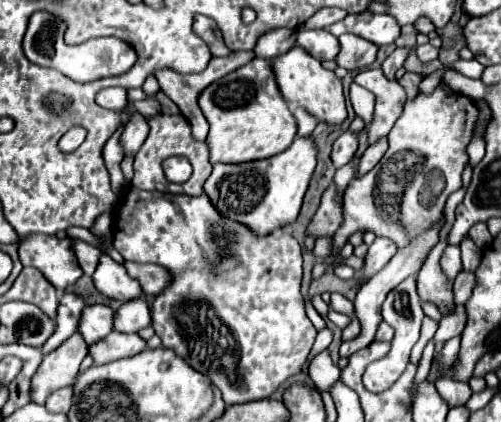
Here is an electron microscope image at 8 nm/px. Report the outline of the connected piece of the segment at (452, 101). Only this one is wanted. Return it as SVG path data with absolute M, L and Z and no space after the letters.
M439 83L433 93L429 93L429 95L417 93L413 99L409 99L405 103L401 117L395 121L393 129L387 135L389 149L383 155L383 161L379 161L367 175L361 175L349 183L345 197L343 197L345 223L341 223L341 229L337 229L337 233L333 235L331 255L313 267L313 279L321 277L325 273L325 269L331 265L331 259L335 259L335 253L339 253L339 249L345 245L347 237L351 233L355 233L357 229L373 231L375 235L393 239L397 243L397 247L405 247L417 233L421 233L423 229L427 229L431 223L435 223L441 217L447 197L455 189L461 187L461 173L467 167L465 149L473 141L473 135L475 135L475 129L479 123L479 115L481 115L479 107L473 99L469 99L457 91L447 93L447 89L449 87L445 83Z

